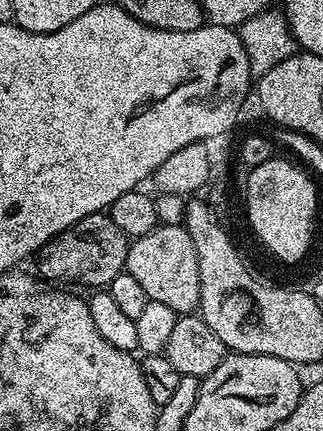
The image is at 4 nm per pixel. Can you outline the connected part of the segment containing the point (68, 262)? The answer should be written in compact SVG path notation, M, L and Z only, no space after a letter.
M96 212L76 222L70 229L52 238L38 253L37 274L56 283L58 279L79 281L90 289L104 289L113 279L125 272L126 257L131 240L115 225L111 214Z

